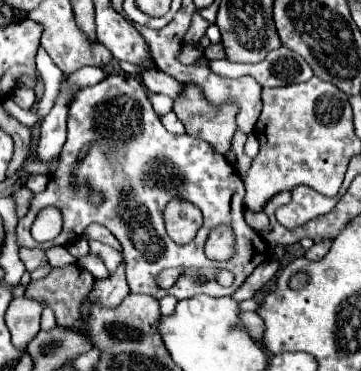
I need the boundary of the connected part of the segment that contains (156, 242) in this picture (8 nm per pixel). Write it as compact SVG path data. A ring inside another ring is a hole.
M109 74L105 80L101 80L99 84L91 86L91 88L83 88L77 92L77 96L73 98L73 102L69 104L69 122L67 122L67 142L61 150L61 164L57 168L57 172L53 174L53 178L49 180L49 186L45 192L35 194L33 202L31 202L31 210L25 218L19 220L17 224L17 242L19 246L27 246L27 248L51 248L51 246L67 246L71 240L79 238L83 234L83 230L91 224L91 222L99 222L103 226L109 228L109 232L121 242L123 246L123 254L127 260L127 282L131 292L137 294L149 294L157 300L161 300L167 294L173 294L177 300L191 298L195 294L207 292L209 296L231 296L233 292L239 290L239 286L247 280L247 276L265 260L269 260L269 246L267 242L245 222L243 218L243 180L239 178L239 174L235 172L235 168L231 168L231 164L227 162L225 156L221 156L219 152L215 152L215 148L207 142L203 142L201 138L193 138L189 134L185 136L175 136L171 132L165 130L165 126L161 124L159 116L155 114L147 94L145 94L145 86L141 84L141 80L133 78L133 76L119 76L119 74ZM127 96L133 104L133 112L107 112L107 110L97 110L97 106L111 106L117 102L117 98ZM89 144L89 154L79 162L77 154L79 150ZM89 190L97 190L105 196L105 202L99 206L93 206L87 198ZM173 196L185 198L187 202L195 204L201 214L203 214L203 228L197 232L195 240L189 242L187 246L179 246L175 244L165 228L163 228L163 208L167 204L167 200L171 200ZM47 206L55 206L61 210L63 214L63 230L61 234L53 240L53 242L45 242L39 244L33 240L31 236L31 224L37 218L37 214L47 208ZM217 222L229 222L233 224L233 232L237 238L237 254L233 256L233 260L229 260L229 264L207 264L207 256L203 252L205 240L207 240L207 228L217 226ZM181 266L183 272L177 278L177 282L173 284L173 288L169 290L161 290L155 284L155 276L165 270L165 268L177 268ZM225 268L231 270L235 274L235 282L233 288L223 288L217 284L217 270ZM197 274L205 274L209 280L209 284L205 284L203 288L197 288L195 284L195 276Z

